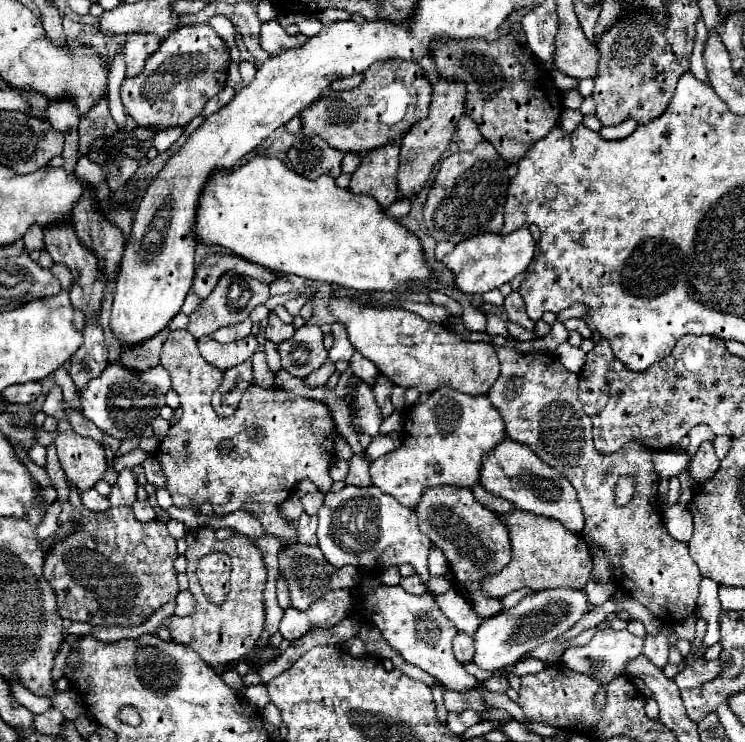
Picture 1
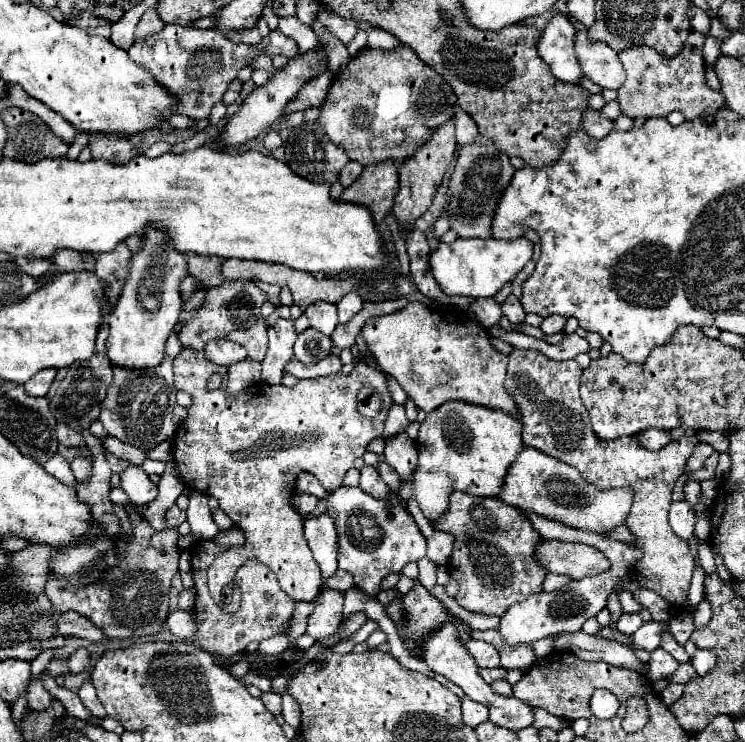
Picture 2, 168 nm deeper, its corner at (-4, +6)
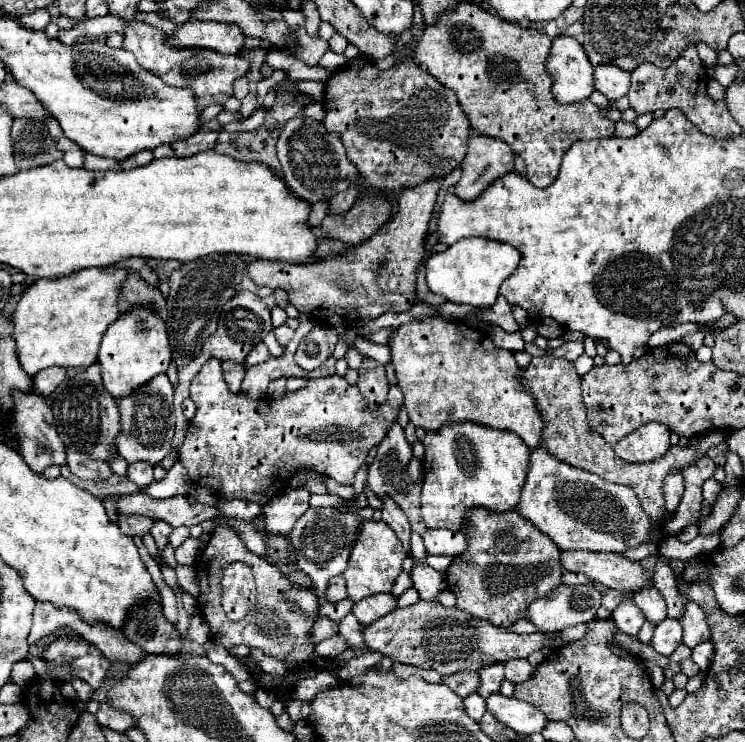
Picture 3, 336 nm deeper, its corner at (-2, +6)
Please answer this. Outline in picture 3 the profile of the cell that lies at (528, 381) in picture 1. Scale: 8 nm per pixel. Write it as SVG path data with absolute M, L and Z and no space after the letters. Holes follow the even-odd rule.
M552 354L544 356L534 356L526 368L520 368L520 382L528 388L528 392L534 396L534 402L538 406L538 412L542 416L544 430L542 430L542 446L554 454L558 460L588 470L608 482L616 484L626 484L630 486L640 500L642 510L652 522L660 522L666 516L664 508L664 480L672 472L682 472L686 466L690 466L698 456L704 456L710 446L716 446L726 440L722 430L708 432L706 436L700 438L696 444L688 446L672 446L664 456L650 460L650 462L626 462L614 454L614 448L602 440L598 432L592 432L588 422L586 422L586 408L582 404L582 394L580 394L580 376L574 370L574 364L564 358L556 358Z

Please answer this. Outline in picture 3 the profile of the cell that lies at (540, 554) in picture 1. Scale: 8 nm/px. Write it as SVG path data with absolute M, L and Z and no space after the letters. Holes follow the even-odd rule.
M562 550L560 564L564 570L582 572L612 590L636 592L652 584L652 576L648 576L638 562L630 562L622 554L590 552L590 550Z

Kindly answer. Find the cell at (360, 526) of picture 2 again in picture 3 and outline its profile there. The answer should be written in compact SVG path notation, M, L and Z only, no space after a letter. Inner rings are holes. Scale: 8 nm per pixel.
M362 520L358 526L358 538L354 542L354 548L348 558L348 568L344 570L346 586L348 586L348 598L352 602L358 602L366 596L378 594L378 592L390 592L394 586L394 580L402 572L402 562L406 558L406 550L394 530L390 530L382 520Z

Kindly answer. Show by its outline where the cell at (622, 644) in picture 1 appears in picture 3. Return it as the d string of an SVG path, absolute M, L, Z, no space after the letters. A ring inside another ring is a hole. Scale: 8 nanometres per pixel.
M664 618L660 624L656 624L650 646L662 656L670 656L678 648L680 642L682 642L680 622L676 618Z

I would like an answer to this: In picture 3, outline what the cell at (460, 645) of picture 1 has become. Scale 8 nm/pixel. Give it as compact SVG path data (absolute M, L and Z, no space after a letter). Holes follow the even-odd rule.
M492 662L492 664L486 664L480 668L480 688L478 688L478 694L482 698L486 698L490 692L498 692L500 690L500 684L504 680L504 662Z

